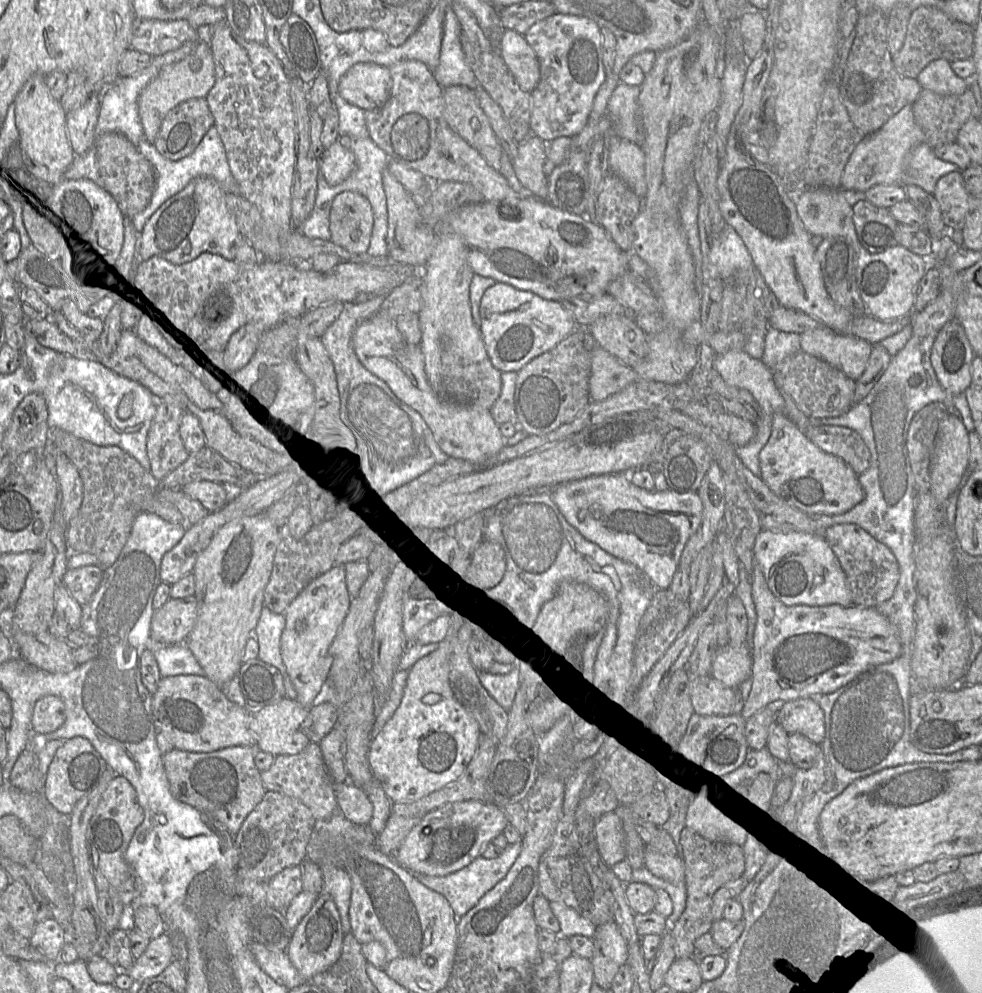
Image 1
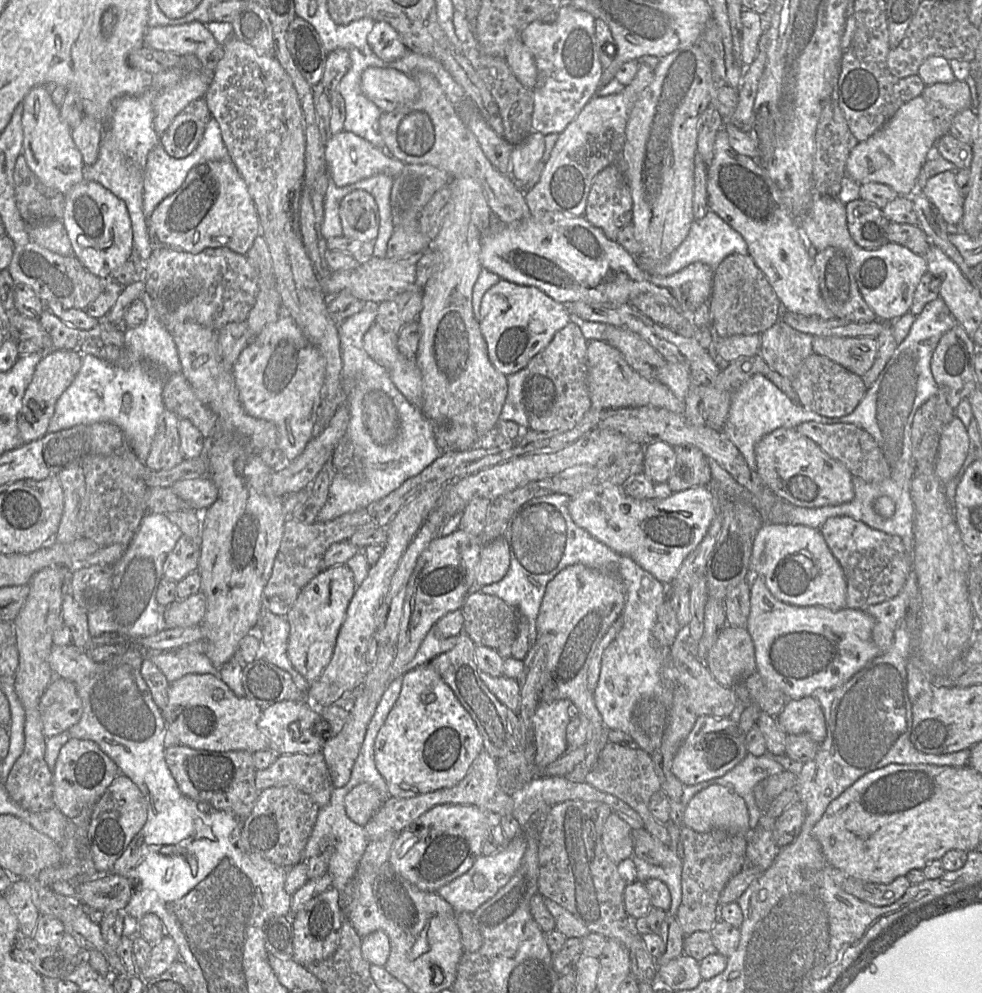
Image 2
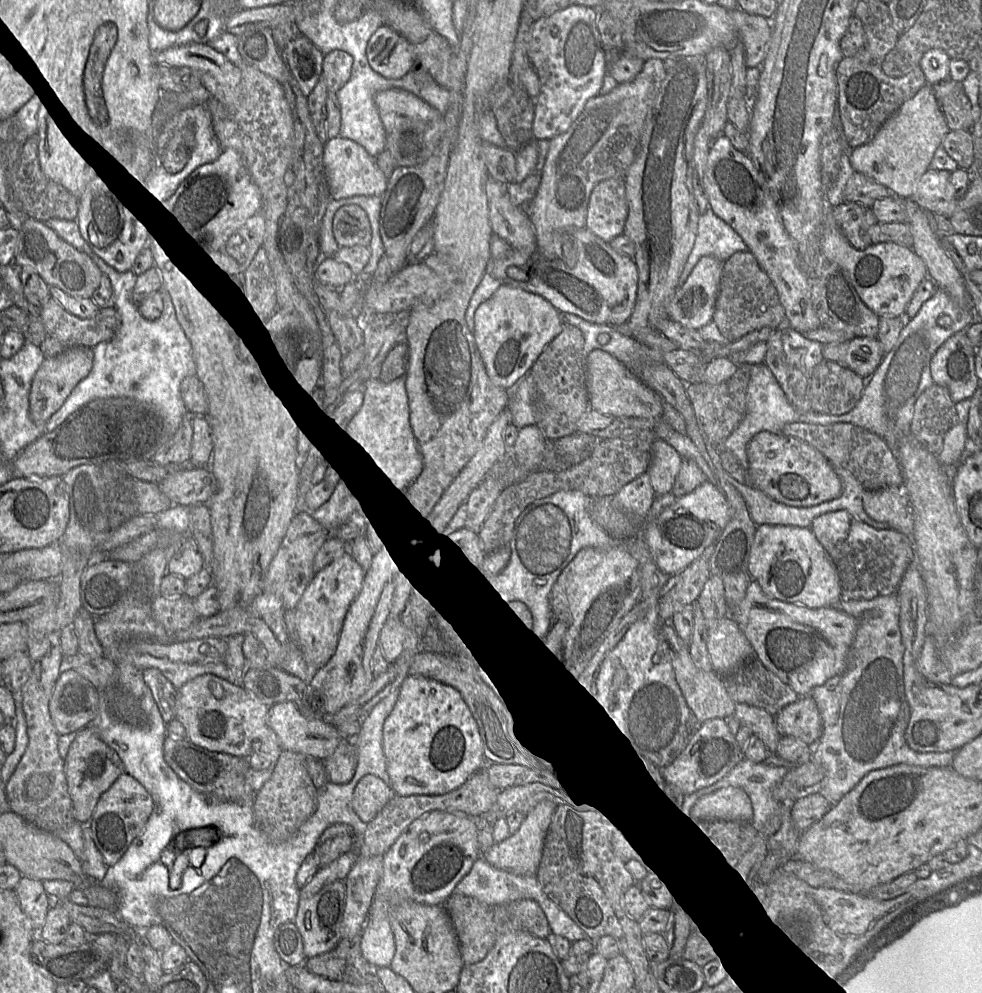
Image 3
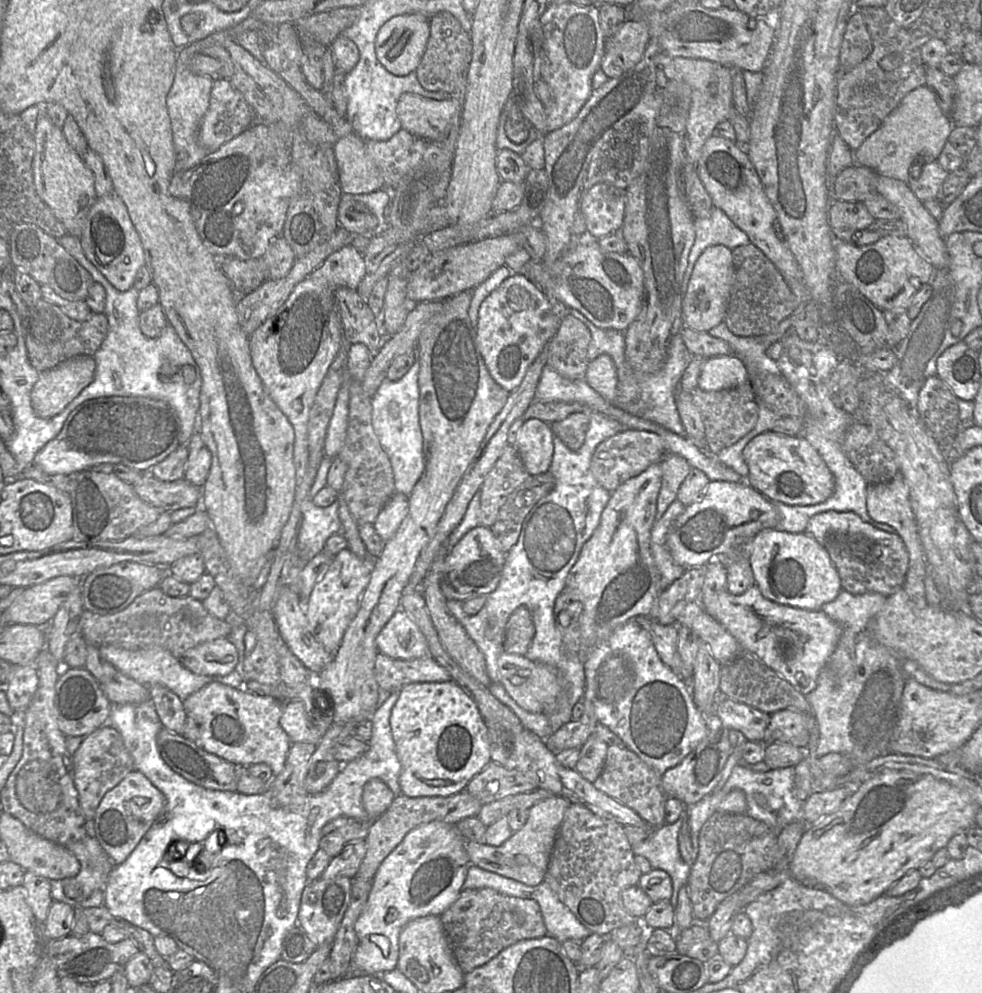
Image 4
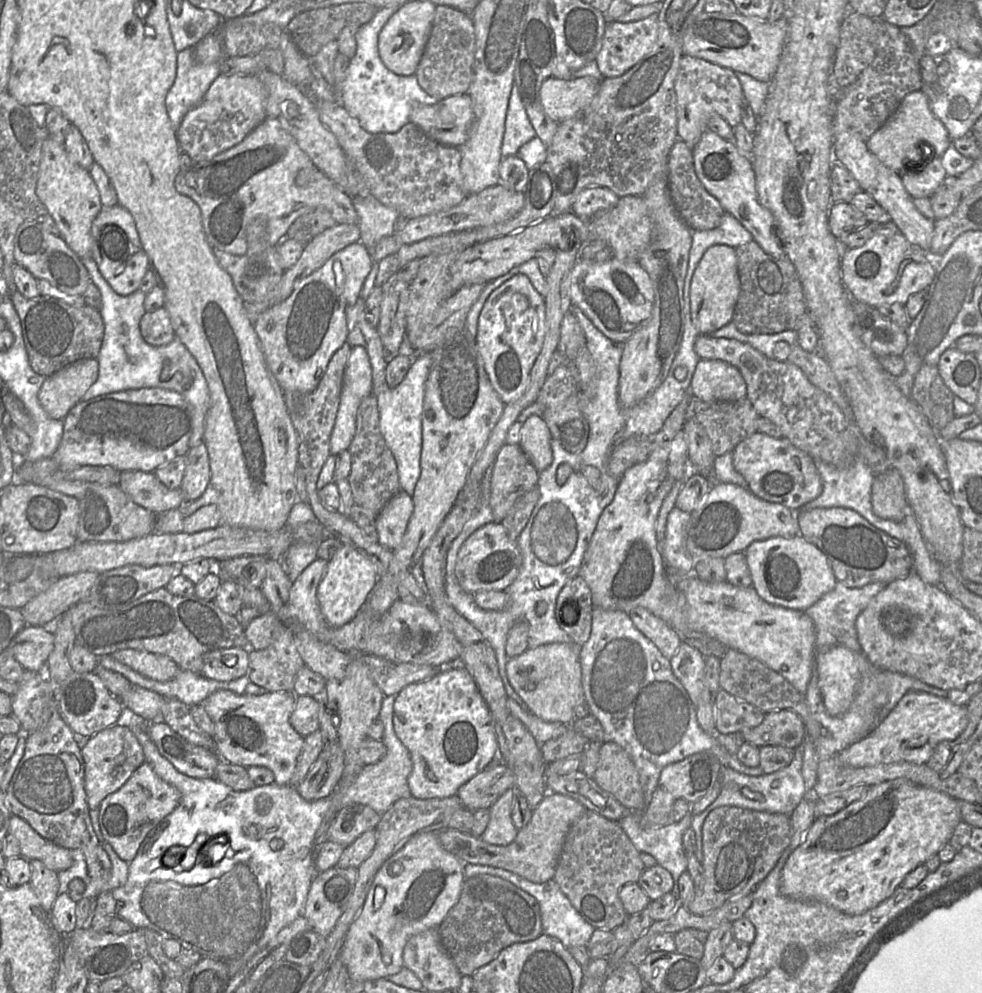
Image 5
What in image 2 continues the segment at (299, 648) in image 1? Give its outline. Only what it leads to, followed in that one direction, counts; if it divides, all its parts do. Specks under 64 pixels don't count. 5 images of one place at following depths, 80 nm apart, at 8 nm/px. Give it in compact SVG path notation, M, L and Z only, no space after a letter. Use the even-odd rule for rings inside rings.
M346 564L323 569L303 588L286 614L290 626L288 658L309 685L320 677L331 660L340 628L356 590L354 574Z

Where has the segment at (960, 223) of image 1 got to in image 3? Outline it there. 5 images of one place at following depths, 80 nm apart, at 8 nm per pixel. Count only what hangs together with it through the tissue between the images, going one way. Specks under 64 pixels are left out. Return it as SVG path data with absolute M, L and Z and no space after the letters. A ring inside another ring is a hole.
M929 168L916 184L912 199L926 212L949 218L957 200L950 184L950 176L949 171Z

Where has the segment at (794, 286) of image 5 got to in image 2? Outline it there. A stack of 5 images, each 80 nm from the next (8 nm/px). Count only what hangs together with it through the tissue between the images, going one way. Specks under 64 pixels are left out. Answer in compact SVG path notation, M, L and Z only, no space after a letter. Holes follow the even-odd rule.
M731 254L714 270L709 311L715 335L761 334L781 319L783 308L768 279L749 255Z

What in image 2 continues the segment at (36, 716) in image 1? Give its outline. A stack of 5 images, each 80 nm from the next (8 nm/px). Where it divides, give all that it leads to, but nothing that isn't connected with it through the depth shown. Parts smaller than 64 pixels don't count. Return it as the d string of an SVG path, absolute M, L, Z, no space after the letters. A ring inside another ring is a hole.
M55 677L40 700L39 711L46 738L68 731L83 713L75 683Z

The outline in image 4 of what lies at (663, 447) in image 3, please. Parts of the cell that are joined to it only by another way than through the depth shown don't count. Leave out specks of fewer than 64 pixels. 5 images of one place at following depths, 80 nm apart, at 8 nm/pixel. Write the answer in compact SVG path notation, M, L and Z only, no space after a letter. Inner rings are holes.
M670 451L664 453L660 463L662 482L657 497L656 520L663 516L669 505L676 499L678 489L691 469L683 457Z

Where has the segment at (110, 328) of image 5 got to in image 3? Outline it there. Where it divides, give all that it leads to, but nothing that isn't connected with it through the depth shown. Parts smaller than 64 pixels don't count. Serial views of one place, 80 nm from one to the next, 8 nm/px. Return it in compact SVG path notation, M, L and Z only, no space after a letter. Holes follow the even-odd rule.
M52 220L48 223L48 226L56 231L55 233L61 240L68 243L77 251L90 256L93 263L101 271L101 280L105 282L107 287L110 286L111 288L112 307L107 308L113 308L116 311L118 327L113 339L107 342L101 342L92 348L93 365L90 373L76 385L63 405L49 418L45 424L45 432L55 430L68 416L95 399L125 397L153 409L162 418L165 433L170 438L180 427L187 414L180 395L181 382L188 375L194 375L191 345L176 320L170 297L164 290L160 289L159 292L163 299L163 312L161 316L154 321L145 320L138 311L138 305L135 305L131 300L132 290L136 283L136 277L131 271L118 273L101 258L93 255L89 247L85 245L75 220L72 222Z

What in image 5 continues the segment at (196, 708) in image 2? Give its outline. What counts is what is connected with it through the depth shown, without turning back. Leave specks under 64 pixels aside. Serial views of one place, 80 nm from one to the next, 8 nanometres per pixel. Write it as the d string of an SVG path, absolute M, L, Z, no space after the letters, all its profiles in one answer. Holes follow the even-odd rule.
M218 690L200 704L214 723L214 751L221 761L245 767L269 768L280 785L289 785L304 737L290 724L297 696L293 692L265 692L262 695L236 694Z

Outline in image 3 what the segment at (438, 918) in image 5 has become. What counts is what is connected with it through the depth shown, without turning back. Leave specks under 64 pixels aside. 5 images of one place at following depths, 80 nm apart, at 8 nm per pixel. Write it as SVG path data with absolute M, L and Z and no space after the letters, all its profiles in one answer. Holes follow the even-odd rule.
M434 810L414 820L383 855L383 870L361 933L361 953L375 967L389 967L395 954L389 914L396 904L412 900L444 905L454 888L480 857L474 819L462 812Z

